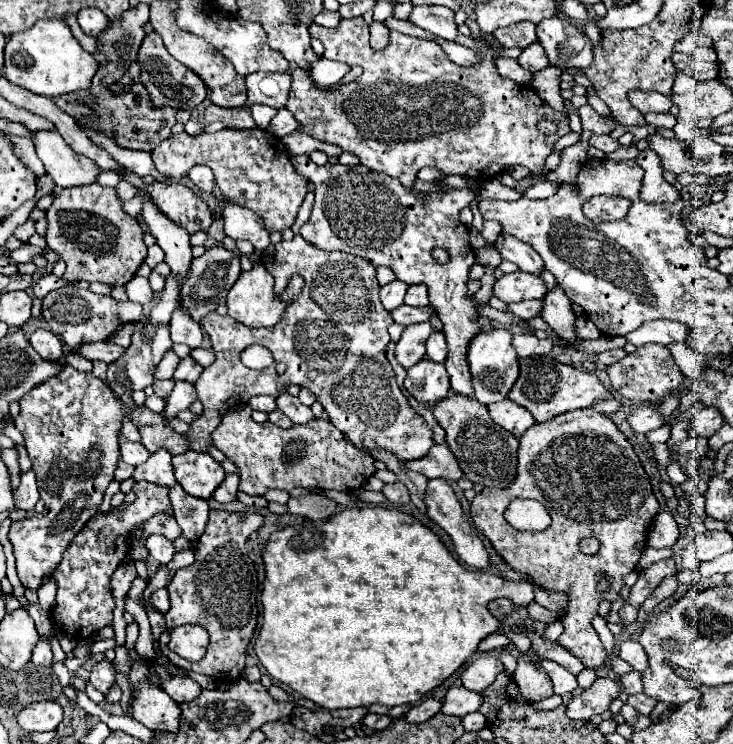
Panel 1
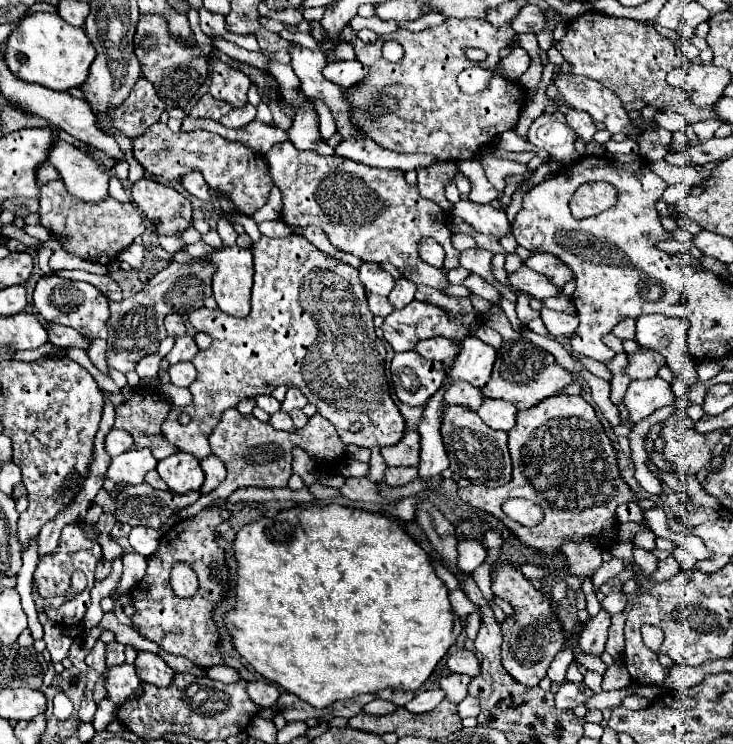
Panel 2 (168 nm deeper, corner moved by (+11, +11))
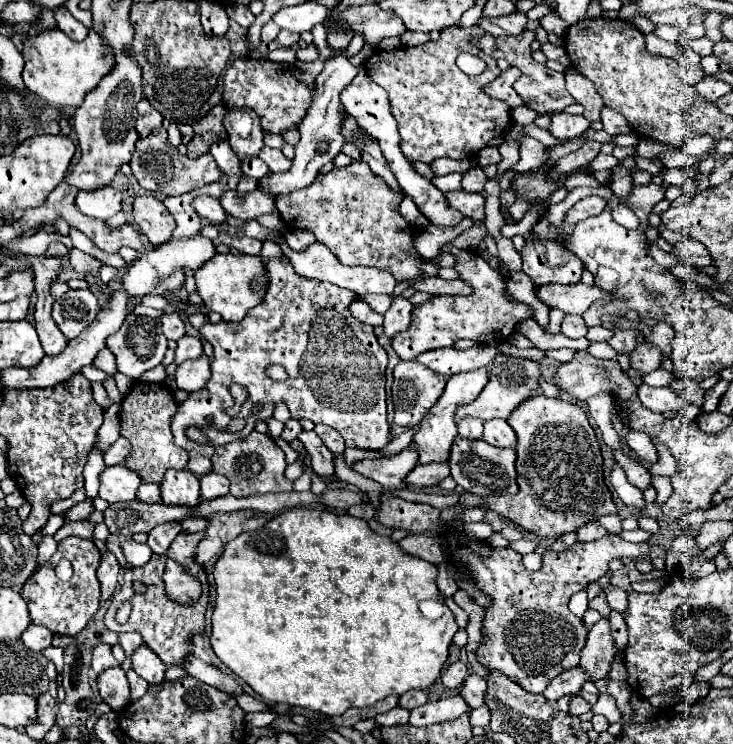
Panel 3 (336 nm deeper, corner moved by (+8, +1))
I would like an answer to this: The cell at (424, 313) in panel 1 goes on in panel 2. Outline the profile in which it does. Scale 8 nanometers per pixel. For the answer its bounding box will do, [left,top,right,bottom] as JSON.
[367,295,395,317]

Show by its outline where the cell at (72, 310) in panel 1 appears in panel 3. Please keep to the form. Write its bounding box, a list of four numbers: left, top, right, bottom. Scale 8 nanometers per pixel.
[52,291,100,339]

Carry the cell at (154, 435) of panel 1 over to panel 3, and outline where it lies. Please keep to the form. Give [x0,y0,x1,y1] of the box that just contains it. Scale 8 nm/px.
[120,381,188,483]

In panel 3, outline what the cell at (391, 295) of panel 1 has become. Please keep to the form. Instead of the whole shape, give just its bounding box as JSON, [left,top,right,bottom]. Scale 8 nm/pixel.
[288,243,396,297]

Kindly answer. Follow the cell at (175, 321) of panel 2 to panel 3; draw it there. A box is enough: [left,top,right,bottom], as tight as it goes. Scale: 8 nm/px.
[160,313,186,341]

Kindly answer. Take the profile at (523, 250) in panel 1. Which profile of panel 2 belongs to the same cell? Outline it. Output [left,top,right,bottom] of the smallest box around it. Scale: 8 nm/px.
[453,199,511,239]

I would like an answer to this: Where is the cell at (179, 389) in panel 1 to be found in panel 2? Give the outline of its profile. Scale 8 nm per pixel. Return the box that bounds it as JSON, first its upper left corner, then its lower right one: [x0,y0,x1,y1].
[169,361,197,387]

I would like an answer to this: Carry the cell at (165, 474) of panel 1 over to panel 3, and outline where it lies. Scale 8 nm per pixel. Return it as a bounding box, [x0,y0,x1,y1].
[100,465,140,505]

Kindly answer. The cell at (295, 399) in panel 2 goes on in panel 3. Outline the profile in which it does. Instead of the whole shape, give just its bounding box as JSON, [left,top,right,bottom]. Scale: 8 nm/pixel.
[282,419,302,443]

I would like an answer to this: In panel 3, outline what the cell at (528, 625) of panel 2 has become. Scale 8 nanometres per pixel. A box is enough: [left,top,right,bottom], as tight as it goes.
[376,495,650,693]

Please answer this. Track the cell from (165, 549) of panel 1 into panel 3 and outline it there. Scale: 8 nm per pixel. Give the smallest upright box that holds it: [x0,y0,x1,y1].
[122,539,152,567]

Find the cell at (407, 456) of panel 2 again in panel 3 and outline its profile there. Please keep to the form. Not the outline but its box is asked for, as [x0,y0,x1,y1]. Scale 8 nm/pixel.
[352,447,418,487]

